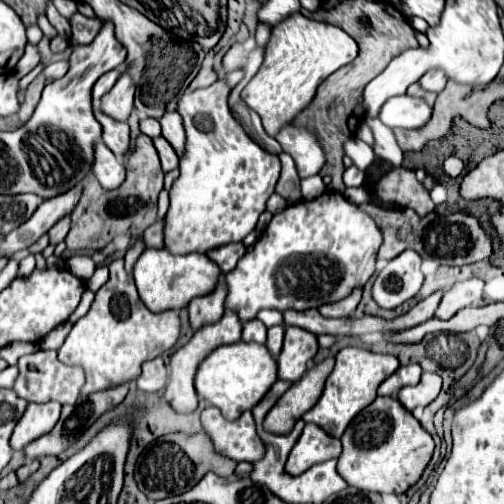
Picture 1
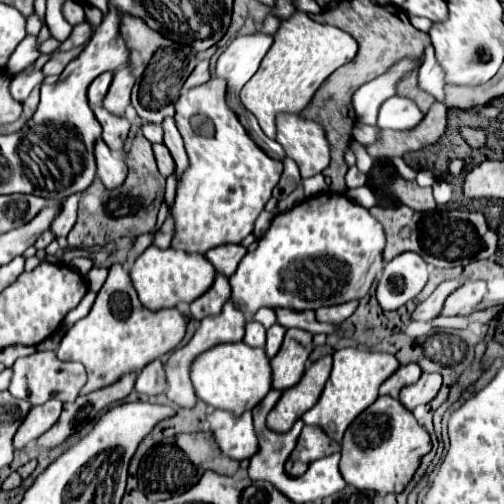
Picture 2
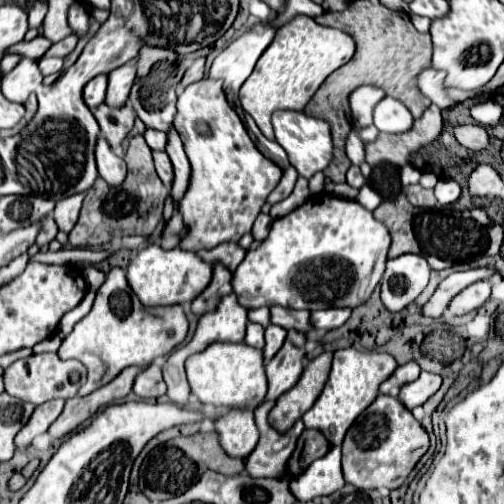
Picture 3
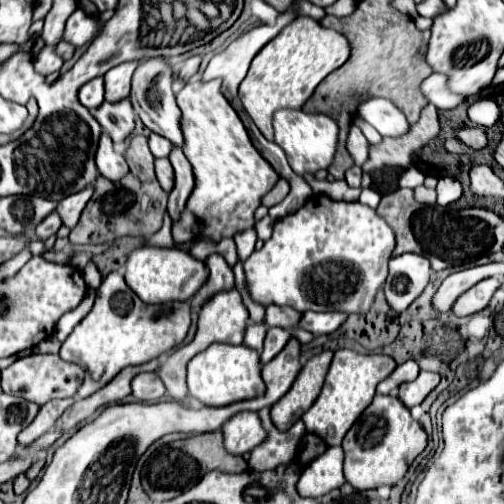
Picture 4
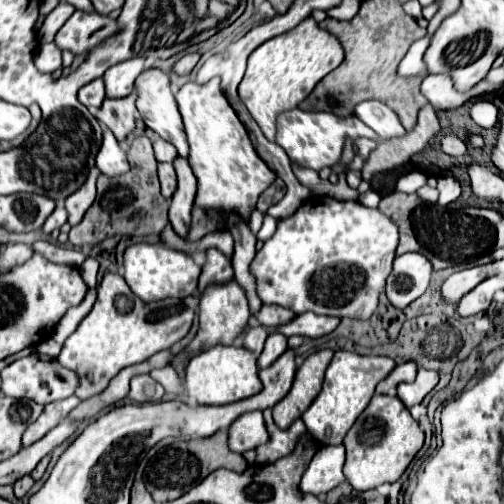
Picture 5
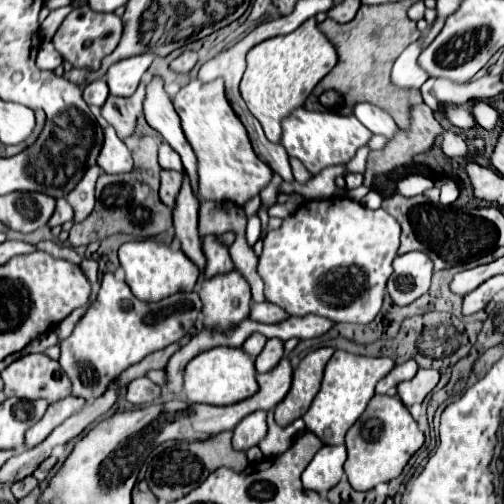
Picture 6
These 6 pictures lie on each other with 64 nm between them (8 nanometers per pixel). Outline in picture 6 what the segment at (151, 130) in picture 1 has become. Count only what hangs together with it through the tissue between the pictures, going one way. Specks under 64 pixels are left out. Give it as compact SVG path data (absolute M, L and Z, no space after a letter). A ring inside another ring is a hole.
M160 142L160 146L158 146L158 162L160 162L162 168L172 168L176 172L182 172L184 170L178 152L172 150L166 142Z

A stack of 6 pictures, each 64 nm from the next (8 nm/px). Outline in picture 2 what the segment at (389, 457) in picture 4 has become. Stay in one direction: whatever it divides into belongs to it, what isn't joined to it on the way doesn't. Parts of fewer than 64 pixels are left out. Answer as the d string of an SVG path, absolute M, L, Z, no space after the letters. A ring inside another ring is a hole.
M378 396L378 400L368 406L344 434L340 474L354 488L402 492L418 470L422 456L426 456L430 450L430 434L416 422L414 414L396 398Z

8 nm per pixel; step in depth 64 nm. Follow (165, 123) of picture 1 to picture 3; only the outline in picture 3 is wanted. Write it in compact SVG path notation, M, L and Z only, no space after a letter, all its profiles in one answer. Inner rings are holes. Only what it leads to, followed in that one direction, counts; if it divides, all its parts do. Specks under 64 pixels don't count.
M174 128L168 130L166 150L168 150L168 156L174 164L174 182L172 182L170 194L178 202L182 198L182 194L186 192L186 186L188 186L188 180L190 180L190 162L188 162L184 148L182 148L182 140L180 140L180 136Z

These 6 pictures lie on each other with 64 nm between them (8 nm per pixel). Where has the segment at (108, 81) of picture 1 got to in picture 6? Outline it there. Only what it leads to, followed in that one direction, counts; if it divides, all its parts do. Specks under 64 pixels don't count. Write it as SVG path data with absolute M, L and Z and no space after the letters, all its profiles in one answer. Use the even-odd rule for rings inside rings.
M94 80L82 90L82 98L86 100L88 106L102 106L104 100L108 98L108 86L104 80Z

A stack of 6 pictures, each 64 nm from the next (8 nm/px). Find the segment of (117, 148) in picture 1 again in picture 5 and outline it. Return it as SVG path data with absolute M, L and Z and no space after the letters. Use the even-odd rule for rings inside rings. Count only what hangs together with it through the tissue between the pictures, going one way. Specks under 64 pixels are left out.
M130 94L126 98L106 98L100 106L96 118L106 124L118 142L126 138L134 130L134 114L136 114L136 94Z

